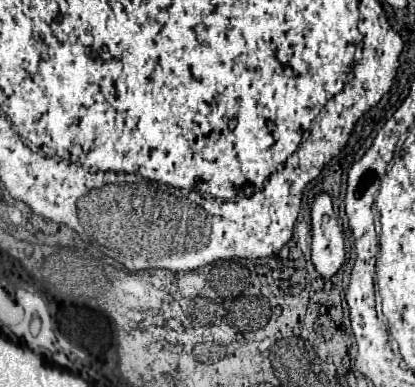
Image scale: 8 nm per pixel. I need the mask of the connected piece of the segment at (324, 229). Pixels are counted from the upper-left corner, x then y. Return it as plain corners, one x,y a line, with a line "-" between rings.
329,193
315,195
311,207
311,261
319,275
333,277
345,261
345,239
335,219

